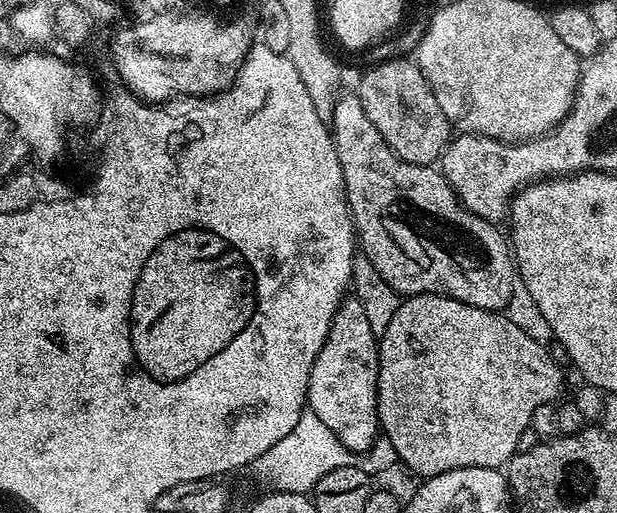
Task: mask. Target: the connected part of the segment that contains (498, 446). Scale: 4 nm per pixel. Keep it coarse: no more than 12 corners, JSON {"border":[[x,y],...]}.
{"border":[[400,300],[382,436],[420,478],[499,469],[561,365],[502,312]]}

